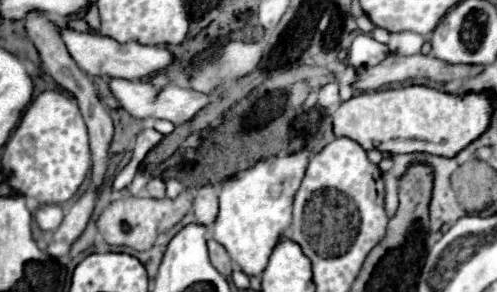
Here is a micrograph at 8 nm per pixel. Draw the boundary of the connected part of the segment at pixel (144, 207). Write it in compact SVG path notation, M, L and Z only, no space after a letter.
M182 192L178 198L170 200L170 198L136 198L136 196L128 196L128 198L120 198L114 200L98 218L96 226L98 232L104 236L104 240L108 244L114 246L130 246L134 250L150 250L158 238L158 234L168 232L174 224L178 224L184 214L190 210L192 206L192 194L190 192Z

